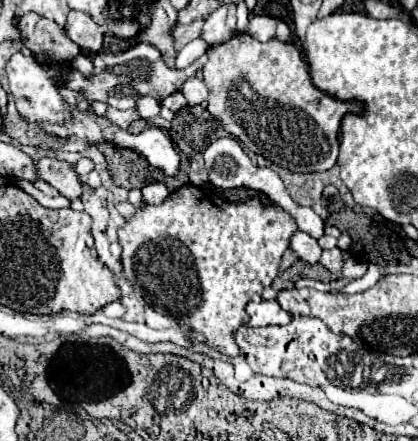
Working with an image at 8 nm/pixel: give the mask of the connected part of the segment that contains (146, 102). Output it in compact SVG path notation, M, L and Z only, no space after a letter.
M146 95L146 97L140 97L140 99L138 99L138 103L136 103L136 111L138 111L138 115L140 115L142 119L150 121L152 117L158 115L158 111L160 111L160 103L158 103L156 99L152 99L150 95Z

